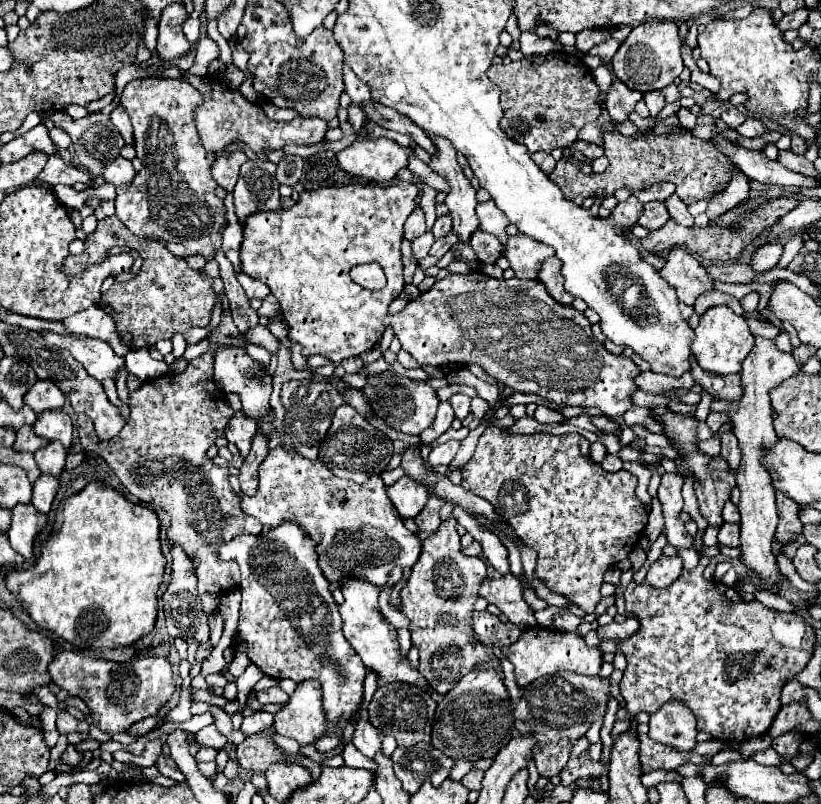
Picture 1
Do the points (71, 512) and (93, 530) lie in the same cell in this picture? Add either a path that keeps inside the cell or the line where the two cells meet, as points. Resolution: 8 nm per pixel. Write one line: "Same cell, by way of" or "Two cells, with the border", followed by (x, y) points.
Same cell, by way of (86, 519)

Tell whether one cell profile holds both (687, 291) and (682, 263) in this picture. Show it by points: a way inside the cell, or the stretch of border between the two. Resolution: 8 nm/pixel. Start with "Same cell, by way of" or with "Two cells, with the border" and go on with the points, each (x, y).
Same cell, by way of (682, 277)

